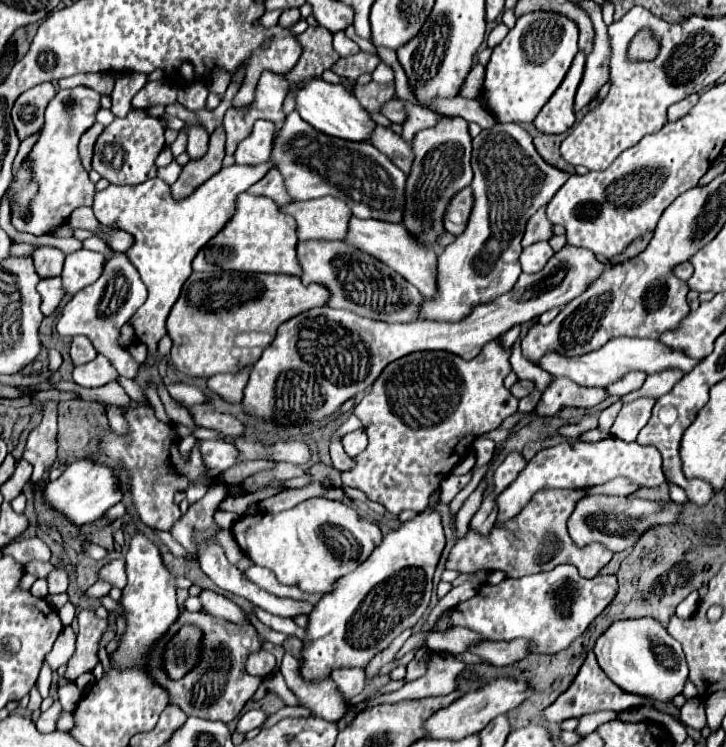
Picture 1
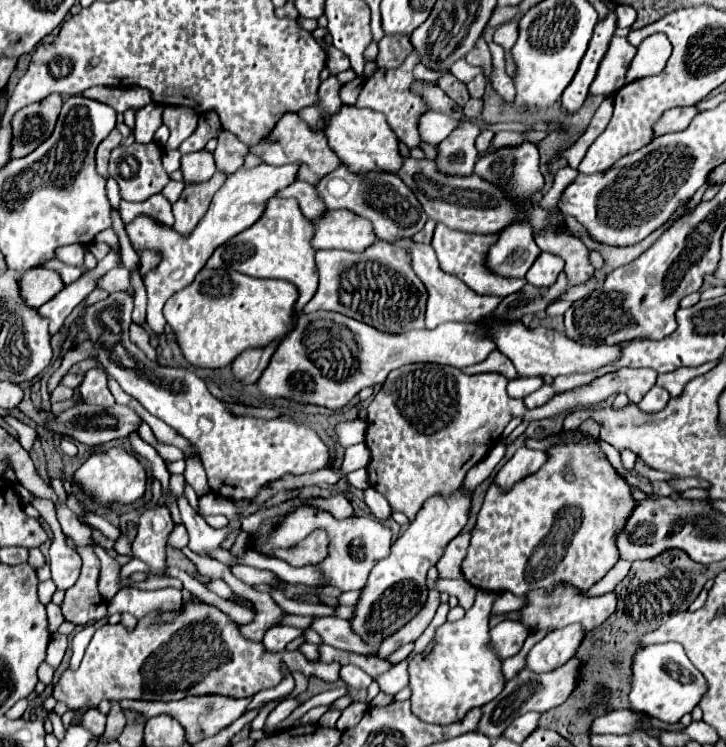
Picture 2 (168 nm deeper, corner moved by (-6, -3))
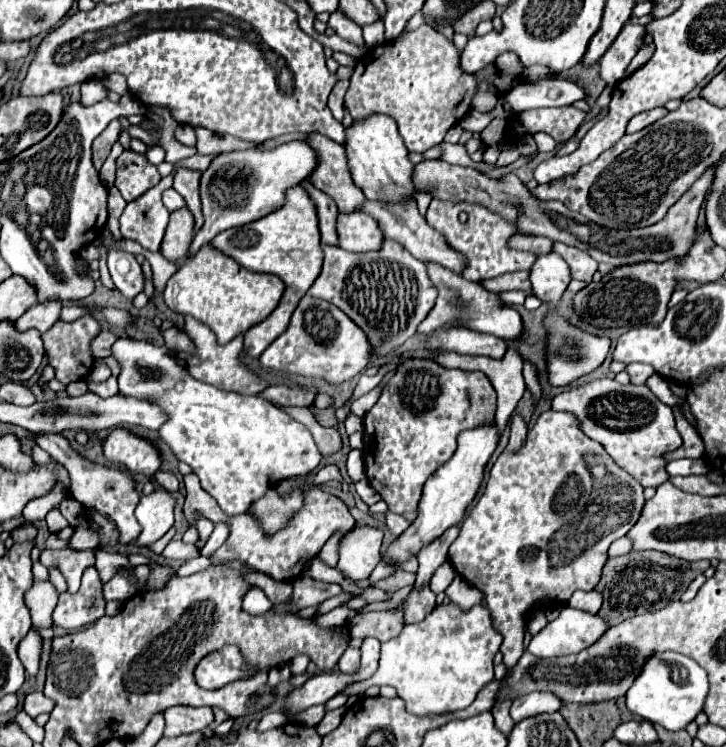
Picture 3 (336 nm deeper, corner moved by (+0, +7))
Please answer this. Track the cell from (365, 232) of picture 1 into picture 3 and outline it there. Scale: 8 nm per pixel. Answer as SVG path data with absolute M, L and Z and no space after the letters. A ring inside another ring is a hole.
M426 262L426 268L428 268L428 276L432 280L432 284L436 286L438 290L438 298L436 298L436 304L434 308L428 312L428 316L420 322L418 326L418 334L424 336L428 334L430 330L438 330L442 328L444 324L450 324L450 322L460 322L472 330L478 330L478 332L494 334L506 342L514 342L514 340L520 340L522 334L524 334L524 322L520 318L520 314L504 304L500 300L500 294L486 290L482 284L476 284L476 282L466 282L460 274L436 264L436 262Z

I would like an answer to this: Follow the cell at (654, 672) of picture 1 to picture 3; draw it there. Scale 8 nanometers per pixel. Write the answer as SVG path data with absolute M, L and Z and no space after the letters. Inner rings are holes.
M664 650L652 654L644 662L640 676L626 692L626 706L630 712L648 718L650 722L656 722L668 730L682 730L702 710L708 686L710 684L706 670L702 670L692 658L672 650Z

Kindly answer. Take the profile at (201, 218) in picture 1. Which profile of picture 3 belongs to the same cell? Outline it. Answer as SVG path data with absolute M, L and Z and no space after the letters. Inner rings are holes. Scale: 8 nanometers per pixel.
M302 140L286 142L274 150L250 148L218 154L210 168L202 172L200 198L204 224L200 230L196 230L184 262L216 234L234 226L244 226L270 214L272 210L278 210L278 206L282 206L282 192L296 186L302 178L308 178L310 170L314 170L314 150L310 150L310 146L306 146Z

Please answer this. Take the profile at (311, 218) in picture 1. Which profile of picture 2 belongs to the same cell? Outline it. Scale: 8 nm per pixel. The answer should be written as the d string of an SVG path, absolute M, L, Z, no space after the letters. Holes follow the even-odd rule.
M328 210L320 220L314 220L314 224L316 234L312 238L312 246L316 250L338 248L348 252L364 252L364 248L376 242L370 220L348 210Z

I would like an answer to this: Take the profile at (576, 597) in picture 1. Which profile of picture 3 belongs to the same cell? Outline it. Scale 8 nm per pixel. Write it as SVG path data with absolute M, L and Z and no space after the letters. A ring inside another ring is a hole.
M576 590L566 604L570 608L578 608L578 610L584 610L588 614L598 614L598 610L602 606L602 594L596 590L590 590L590 592Z

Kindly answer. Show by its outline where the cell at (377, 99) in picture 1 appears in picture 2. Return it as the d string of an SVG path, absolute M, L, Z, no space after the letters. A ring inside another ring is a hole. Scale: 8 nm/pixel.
M414 50L404 60L402 66L398 66L394 70L378 68L370 78L364 80L364 86L362 86L358 102L356 102L358 108L370 108L370 110L386 114L390 128L396 132L396 136L400 138L400 142L404 142L408 148L420 146L422 138L420 138L420 132L418 132L418 120L420 120L422 114L426 114L430 110L426 106L426 102L422 100L422 96L416 94L416 92L412 92L412 84L416 82L412 70L414 70L416 64L420 64L420 56L416 56L416 50Z

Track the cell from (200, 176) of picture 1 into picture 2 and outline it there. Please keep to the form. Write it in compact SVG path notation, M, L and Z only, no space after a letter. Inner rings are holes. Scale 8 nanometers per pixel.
M216 172L208 182L204 184L185 184L182 192L182 198L172 206L174 218L176 218L176 232L180 232L182 236L188 236L188 232L192 232L192 228L196 228L196 224L202 220L204 212L208 210L214 192L224 184L226 174Z

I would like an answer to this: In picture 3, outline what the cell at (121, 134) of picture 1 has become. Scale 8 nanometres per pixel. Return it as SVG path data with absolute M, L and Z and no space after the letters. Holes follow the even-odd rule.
M124 150L116 160L116 188L126 202L138 198L148 188L160 182L160 174L154 164L148 162L146 154L134 150Z

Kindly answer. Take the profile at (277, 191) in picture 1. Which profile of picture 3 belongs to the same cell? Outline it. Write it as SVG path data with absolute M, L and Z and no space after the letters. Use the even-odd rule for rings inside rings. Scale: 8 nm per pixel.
M302 180L300 186L306 190L310 200L316 204L316 214L318 214L318 222L320 222L322 242L336 244L336 234L334 234L334 218L338 216L336 202L326 192L322 192L316 186L312 186L308 180Z

